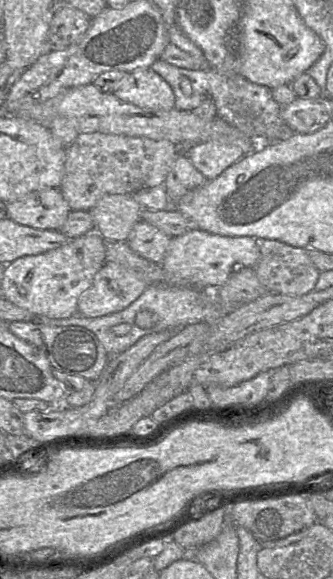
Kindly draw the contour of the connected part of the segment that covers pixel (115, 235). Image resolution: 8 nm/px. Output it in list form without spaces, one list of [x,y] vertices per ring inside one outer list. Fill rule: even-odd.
[[[109,194],[89,212],[95,231],[106,241],[126,242],[133,226],[142,220],[143,210],[132,194]]]

